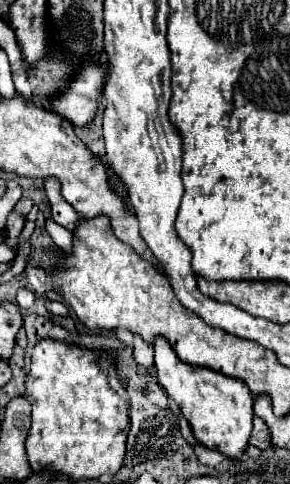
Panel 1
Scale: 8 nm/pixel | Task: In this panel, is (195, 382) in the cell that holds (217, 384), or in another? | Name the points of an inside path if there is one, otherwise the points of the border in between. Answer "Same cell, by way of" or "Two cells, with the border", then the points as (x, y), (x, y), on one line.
Same cell, by way of (194, 376)

